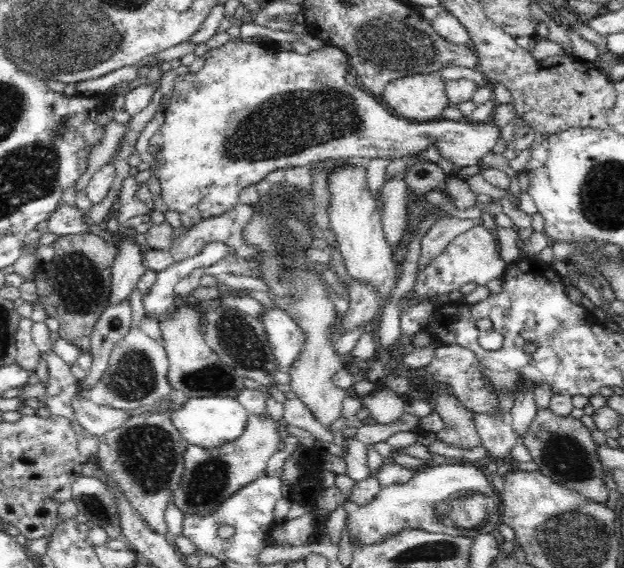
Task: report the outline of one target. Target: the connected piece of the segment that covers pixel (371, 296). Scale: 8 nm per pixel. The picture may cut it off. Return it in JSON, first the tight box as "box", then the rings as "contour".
{"box":[330,281,380,339],"contour":[[[354,281],[349,285],[349,308],[347,312],[338,317],[338,323],[332,331],[330,338],[340,339],[346,331],[352,331],[355,327],[364,326],[368,321],[374,319],[380,307],[380,298],[374,286]]]}

